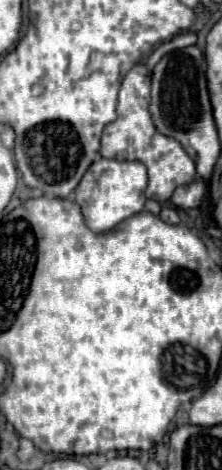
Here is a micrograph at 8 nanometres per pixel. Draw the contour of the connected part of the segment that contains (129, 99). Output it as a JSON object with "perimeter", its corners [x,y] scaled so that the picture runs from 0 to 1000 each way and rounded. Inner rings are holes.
{"perimeter":[[[617,134],[554,168],[527,219],[527,253],[464,274],[455,330],[473,338],[608,338],[653,347],[671,364],[671,398],[653,415],[716,432],[752,432],[770,411],[806,394],[869,389],[869,381],[887,381],[887,364],[869,338],[788,296],[707,283],[671,245],[671,211],[680,211],[671,189],[680,189],[680,160],[644,134]]]}

